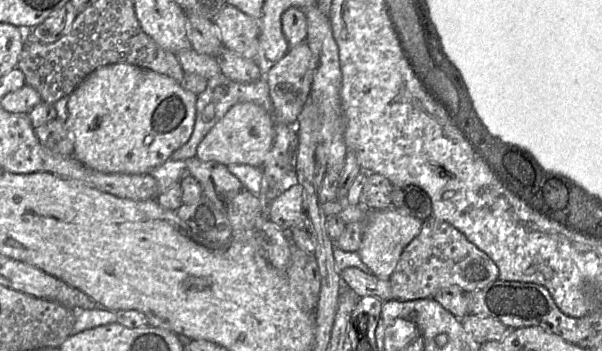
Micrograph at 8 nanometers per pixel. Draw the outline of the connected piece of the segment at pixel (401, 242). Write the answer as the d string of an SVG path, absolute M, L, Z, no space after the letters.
M345 204L338 216L345 224L364 222L365 231L357 252L372 274L381 280L389 280L404 248L420 233L423 225L421 219L392 207L371 209L362 204Z

